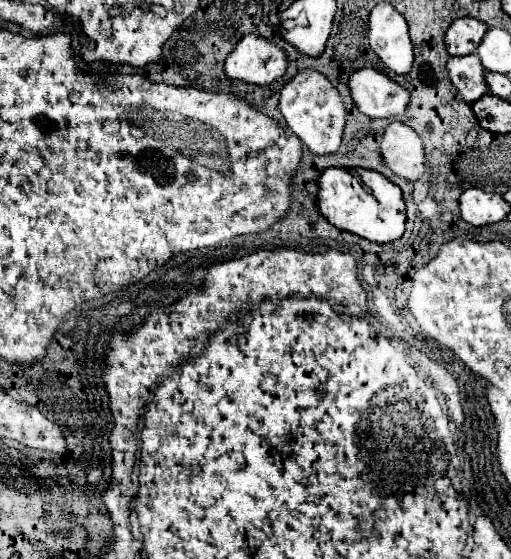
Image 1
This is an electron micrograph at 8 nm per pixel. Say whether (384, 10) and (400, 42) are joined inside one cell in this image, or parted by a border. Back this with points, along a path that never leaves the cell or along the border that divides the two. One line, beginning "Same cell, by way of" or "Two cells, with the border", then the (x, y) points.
Same cell, by way of (384, 24), (398, 45)

